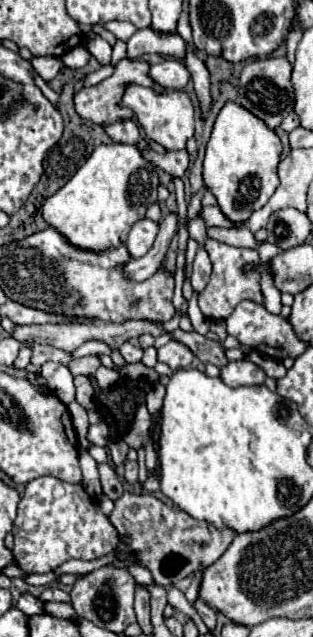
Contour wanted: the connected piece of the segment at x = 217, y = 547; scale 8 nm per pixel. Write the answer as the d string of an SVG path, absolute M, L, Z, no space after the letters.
M127 491L115 501L109 521L117 529L117 533L131 535L133 539L131 543L121 545L121 549L135 551L139 563L147 567L153 573L155 583L163 587L175 585L179 579L193 575L197 569L215 563L227 551L235 537L231 529L217 531L211 523L197 521L185 511L171 509L153 495L135 495Z

